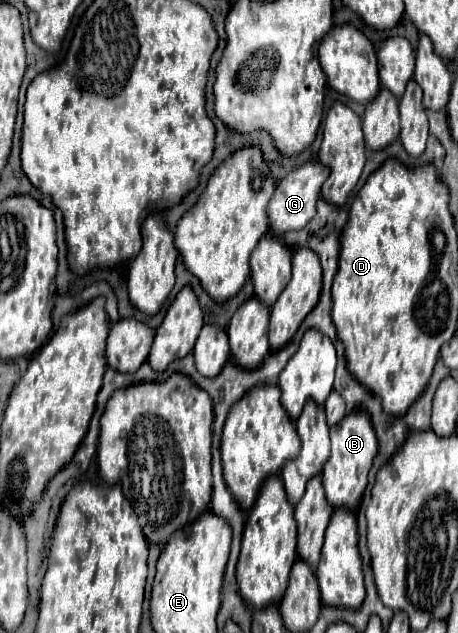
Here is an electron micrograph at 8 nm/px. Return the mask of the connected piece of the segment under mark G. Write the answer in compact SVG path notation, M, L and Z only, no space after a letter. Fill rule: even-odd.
M306 163L294 171L290 171L276 187L276 193L268 207L270 229L276 235L284 235L288 231L296 231L304 227L316 215L316 201L320 199L320 187L328 179L328 167L320 163Z

